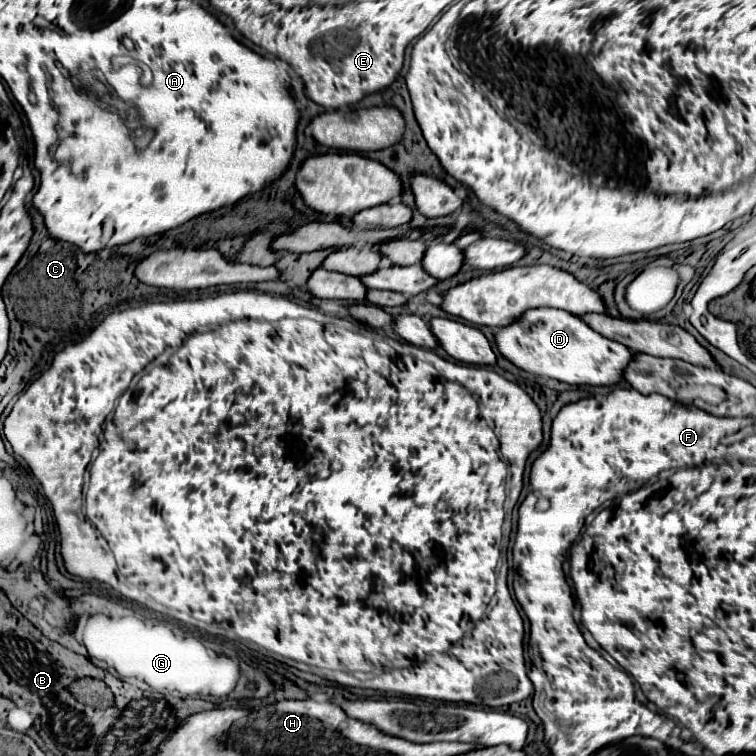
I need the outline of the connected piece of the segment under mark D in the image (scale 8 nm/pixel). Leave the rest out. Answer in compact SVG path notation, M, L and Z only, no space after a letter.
M548 307L524 311L520 321L500 327L494 333L494 341L498 351L518 369L570 385L614 385L622 381L624 367L632 359L632 351L622 343L614 343L590 331L582 319L568 311Z

